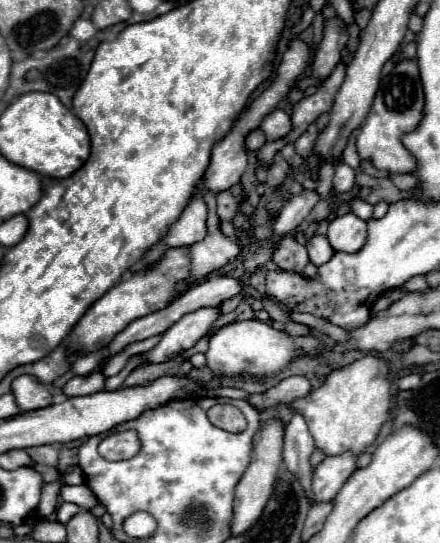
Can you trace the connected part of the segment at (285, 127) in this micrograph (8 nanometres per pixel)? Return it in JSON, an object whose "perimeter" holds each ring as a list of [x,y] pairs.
{"perimeter":[[[273,110],[263,122],[261,122],[261,130],[267,136],[267,142],[285,138],[291,130],[291,118],[283,112],[283,110]]]}

